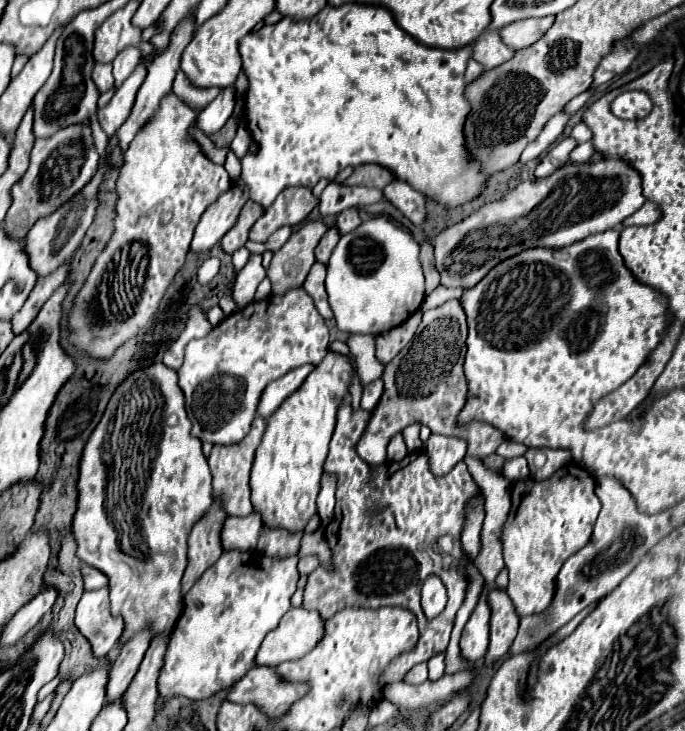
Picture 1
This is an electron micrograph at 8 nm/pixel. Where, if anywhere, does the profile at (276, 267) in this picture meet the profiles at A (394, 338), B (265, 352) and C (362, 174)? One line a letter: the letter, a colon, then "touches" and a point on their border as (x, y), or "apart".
A: apart
B: touches (287, 290)
C: apart

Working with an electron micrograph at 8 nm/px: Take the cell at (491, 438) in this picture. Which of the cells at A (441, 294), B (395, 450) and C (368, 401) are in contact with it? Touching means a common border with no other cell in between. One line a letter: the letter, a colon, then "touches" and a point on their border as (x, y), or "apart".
A: touches (440, 305)
B: touches (388, 445)
C: touches (380, 395)

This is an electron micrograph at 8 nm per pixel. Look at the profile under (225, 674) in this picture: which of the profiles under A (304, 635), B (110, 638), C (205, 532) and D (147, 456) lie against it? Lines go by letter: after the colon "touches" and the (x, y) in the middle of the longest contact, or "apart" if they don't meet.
A: touches (268, 633)
B: apart
C: touches (204, 572)
D: touches (183, 603)

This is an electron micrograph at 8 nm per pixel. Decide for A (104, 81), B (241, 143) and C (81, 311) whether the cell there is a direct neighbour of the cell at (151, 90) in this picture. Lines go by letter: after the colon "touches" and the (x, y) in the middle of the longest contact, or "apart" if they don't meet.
A: apart
B: apart
C: touches (148, 121)

